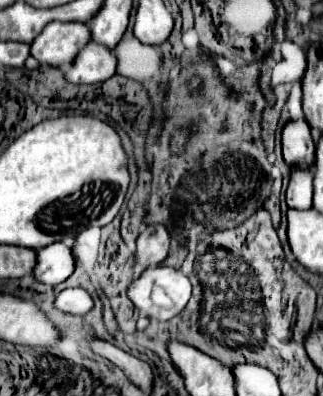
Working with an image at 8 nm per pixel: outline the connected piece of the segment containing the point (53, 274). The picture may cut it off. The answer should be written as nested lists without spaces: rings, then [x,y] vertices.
[[[65,243],[47,245],[45,249],[37,251],[37,267],[35,277],[47,285],[59,285],[75,271],[75,259],[71,247]]]

